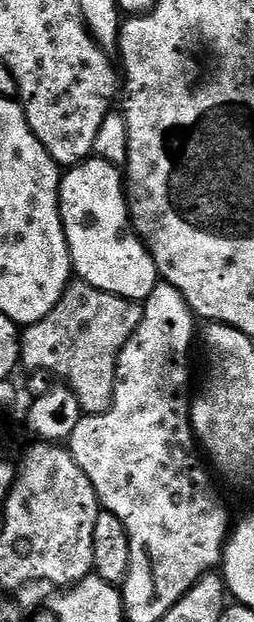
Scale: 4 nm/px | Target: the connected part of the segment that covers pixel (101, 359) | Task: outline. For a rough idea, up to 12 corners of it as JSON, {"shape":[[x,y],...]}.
{"shape":[[72,280],[22,331],[84,415],[109,412],[140,303]]}

